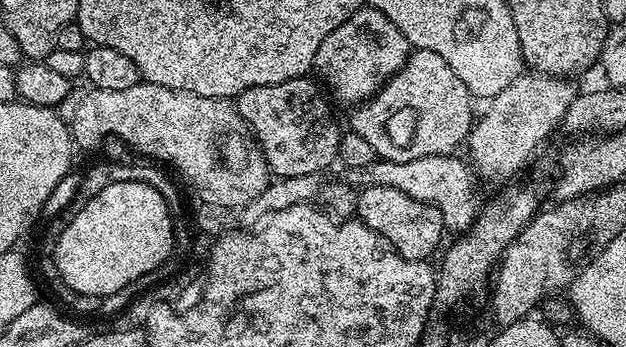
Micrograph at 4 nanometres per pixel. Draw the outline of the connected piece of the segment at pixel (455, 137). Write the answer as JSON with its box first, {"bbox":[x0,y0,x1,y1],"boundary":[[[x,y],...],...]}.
{"bbox":[351,49,474,161],"boundary":[[[417,49],[408,54],[405,63],[378,92],[373,94],[371,98],[363,104],[357,104],[351,111],[352,125],[351,132],[362,135],[362,139],[366,139],[366,143],[370,143],[370,147],[374,147],[377,158],[385,161],[409,161],[410,159],[422,159],[423,157],[447,157],[457,152],[456,148],[463,146],[468,140],[468,133],[471,131],[474,114],[472,115],[472,104],[474,98],[470,90],[466,87],[466,83],[462,83],[462,79],[458,79],[458,75],[454,75],[454,71],[450,68],[450,63],[446,63],[446,59],[442,59],[442,55],[434,55],[434,51],[426,51],[425,49]]]}

